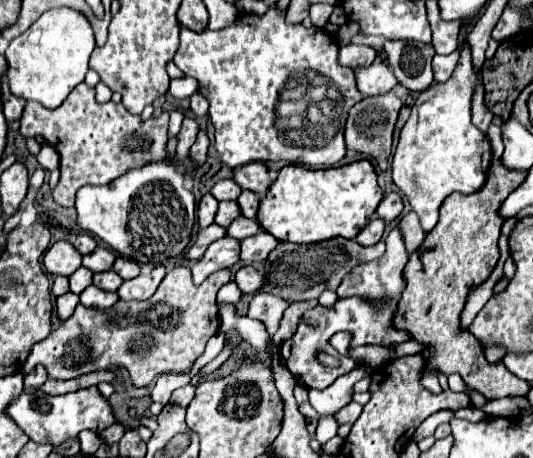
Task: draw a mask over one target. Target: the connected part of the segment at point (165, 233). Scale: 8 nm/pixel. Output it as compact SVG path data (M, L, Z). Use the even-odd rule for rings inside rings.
M166 161L148 163L144 167L128 169L122 177L116 177L110 185L100 187L82 187L76 193L76 213L78 225L100 237L112 251L118 255L132 259L136 263L162 263L162 259L172 259L184 253L186 245L190 243L190 233L194 227L194 195L184 187L184 175ZM138 211L138 233L130 229L130 213Z

